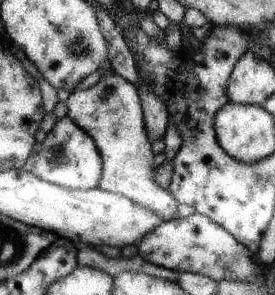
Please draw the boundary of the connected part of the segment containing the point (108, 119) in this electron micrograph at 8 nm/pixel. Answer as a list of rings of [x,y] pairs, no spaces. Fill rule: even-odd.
[[[110,64],[103,69],[103,74],[105,76],[93,88],[73,91],[66,102],[66,116],[91,136],[101,156],[103,170],[97,190],[125,196],[131,202],[149,208],[149,212],[155,212],[164,221],[177,219],[179,202],[175,196],[171,196],[168,188],[161,188],[161,184],[155,180],[155,154],[145,128],[138,89],[116,74]]]

